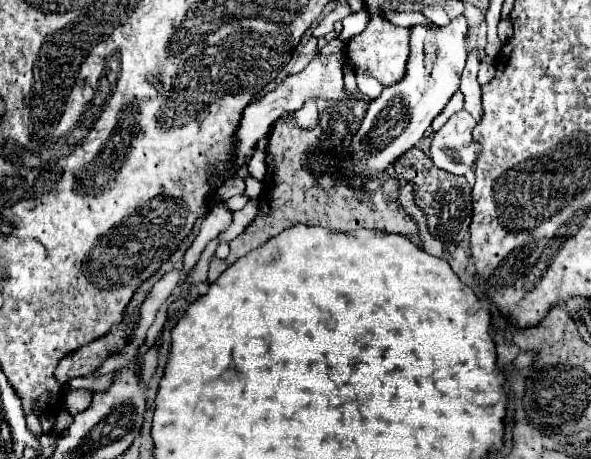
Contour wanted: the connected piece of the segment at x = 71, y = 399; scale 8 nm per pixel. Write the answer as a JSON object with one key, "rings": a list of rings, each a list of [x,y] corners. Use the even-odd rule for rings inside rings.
{"rings":[[[76,389],[76,391],[68,391],[66,393],[66,409],[70,411],[70,415],[76,415],[80,411],[86,411],[92,403],[92,391],[90,389]]]}

